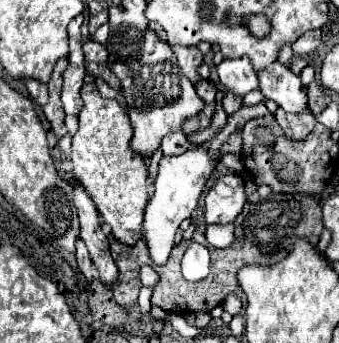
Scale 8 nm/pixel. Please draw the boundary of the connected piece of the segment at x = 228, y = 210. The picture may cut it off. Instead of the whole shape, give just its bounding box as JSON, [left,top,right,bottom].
[205,173,247,223]

